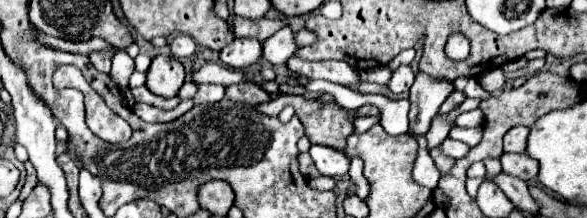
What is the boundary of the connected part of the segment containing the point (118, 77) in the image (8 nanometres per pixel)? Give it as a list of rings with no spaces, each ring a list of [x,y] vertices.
[[[119,50],[119,52],[113,56],[113,68],[111,68],[109,76],[111,76],[111,80],[113,80],[121,90],[127,90],[129,78],[131,78],[133,70],[135,70],[133,58],[131,58],[125,50]]]

